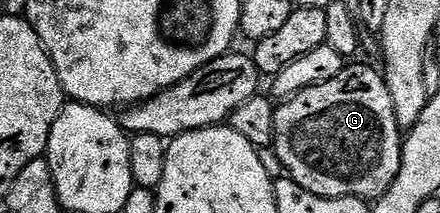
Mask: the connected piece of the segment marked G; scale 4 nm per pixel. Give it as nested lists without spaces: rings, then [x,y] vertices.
[[[346,64],[335,79],[307,87],[294,97],[286,97],[275,108],[275,135],[272,148],[279,155],[281,168],[299,187],[320,197],[382,197],[395,183],[401,166],[403,130],[395,119],[385,78],[369,65]]]

